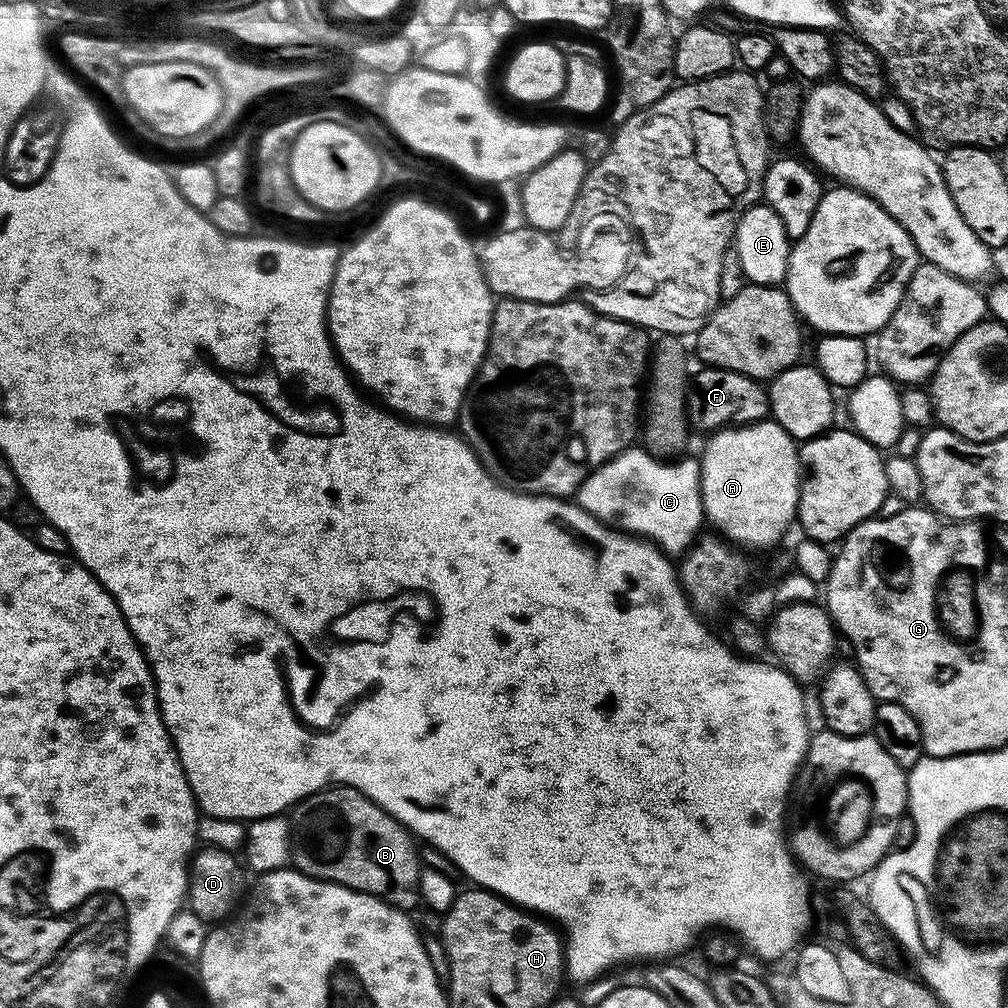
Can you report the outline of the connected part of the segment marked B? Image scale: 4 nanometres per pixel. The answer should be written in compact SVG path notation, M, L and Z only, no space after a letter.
M329 786L315 792L313 796L307 796L291 809L290 827L290 860L295 871L305 872L316 880L325 880L327 884L341 884L344 888L373 896L391 908L412 910L416 903L421 903L422 867L420 868L420 856L416 853L417 841L385 808L378 806L357 788Z

